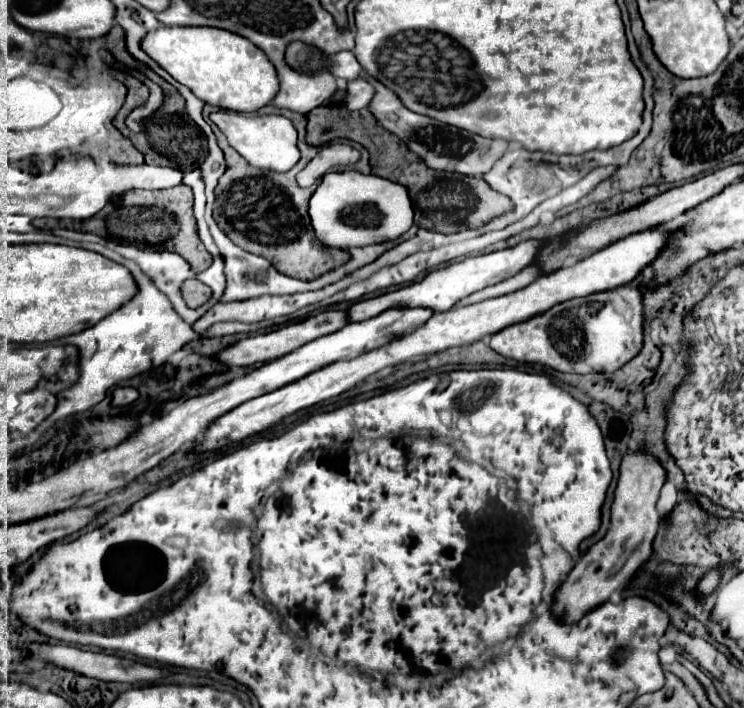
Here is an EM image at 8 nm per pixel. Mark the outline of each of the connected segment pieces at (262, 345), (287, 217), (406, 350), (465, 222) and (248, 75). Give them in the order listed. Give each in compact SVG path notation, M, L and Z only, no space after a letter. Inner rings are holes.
M325 310L325 312L317 312L317 314L311 314L307 316L305 320L301 322L293 322L293 324L285 324L281 326L279 330L273 330L269 334L257 334L257 336L249 336L249 338L243 338L227 348L223 348L221 352L213 354L213 360L221 362L221 364L227 364L227 366L237 366L237 368L245 368L245 366L251 366L251 364L257 364L257 362L271 362L271 360L277 360L297 348L301 348L303 344L315 340L315 338L321 338L321 336L327 336L339 328L343 328L347 324L347 312L345 310Z
M293 112L289 116L295 122L301 136L299 148L303 152L303 160L299 162L299 166L295 166L291 172L285 174L271 170L255 170L229 146L229 142L219 132L219 128L213 126L217 142L227 160L227 170L219 178L219 186L215 188L213 218L219 224L219 228L229 236L229 240L239 248L271 260L273 266L287 276L295 276L299 280L313 280L315 276L343 264L343 260L347 260L347 252L339 248L323 246L315 238L315 232L311 230L307 204L313 196L313 188L301 188L295 180L295 174L317 154L317 148L305 142L305 124L307 124L305 116ZM259 176L265 176L265 180L243 180L243 178L259 178Z
M647 230L647 232L639 232L639 234L631 234L623 240L617 240L615 244L575 262L569 264L549 276L539 276L533 284L529 284L527 288L515 290L507 296L499 296L499 298L491 298L479 304L471 304L471 306L463 306L463 308L453 308L449 312L441 312L441 314L433 314L429 318L429 322L425 326L421 326L419 330L399 336L397 340L391 340L389 344L365 352L349 362L333 362L329 366L323 366L275 392L257 396L237 408L233 408L231 412L219 416L207 430L205 438L201 442L197 442L191 452L193 454L203 454L203 452L213 452L213 450L221 450L227 444L233 442L243 442L249 436L255 436L271 426L275 426L277 422L281 422L285 416L291 416L297 410L309 408L321 400L339 396L341 392L353 388L355 384L363 382L365 378L377 374L383 368L395 368L415 356L427 356L451 346L463 346L463 344L473 344L475 340L483 338L485 334L495 334L499 330L503 330L509 324L515 322L523 322L529 320L531 316L543 314L549 308L553 308L555 304L561 304L565 300L571 298L579 298L579 296L587 296L593 292L601 292L601 290L611 290L617 288L621 284L627 284L631 280L635 280L639 274L643 274L651 262L655 260L655 256L659 256L663 242L671 240L671 236L675 236L673 230Z
M333 106L333 136L345 136L363 144L371 154L373 174L387 180L395 180L397 184L403 184L409 190L409 198L415 210L415 222L425 230L451 234L463 228L477 228L483 222L511 210L511 200L495 192L483 178L469 178L455 172L439 172L427 168L427 164L423 164L419 156L415 156L407 146L395 140L395 136L387 134L385 128L379 128L379 124L375 124L375 118L371 118L365 108L347 112L345 108Z
M161 26L143 38L141 48L179 84L187 86L197 98L201 98L211 106L235 112L255 112L265 104L269 104L275 92L279 90L277 72L273 64L265 58L265 52L259 50L255 44L251 44L247 38L233 34L229 30L209 28L209 26Z

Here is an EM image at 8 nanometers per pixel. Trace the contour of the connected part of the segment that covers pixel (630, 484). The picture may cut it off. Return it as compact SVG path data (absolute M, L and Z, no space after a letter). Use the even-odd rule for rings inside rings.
M629 448L619 466L619 480L615 488L615 500L611 506L611 528L603 540L593 544L585 556L579 558L575 568L567 574L565 582L557 588L553 600L553 612L561 622L575 624L585 614L605 604L609 596L645 562L651 554L651 544L659 526L657 500L665 482L665 468L657 456L651 456L643 448Z

